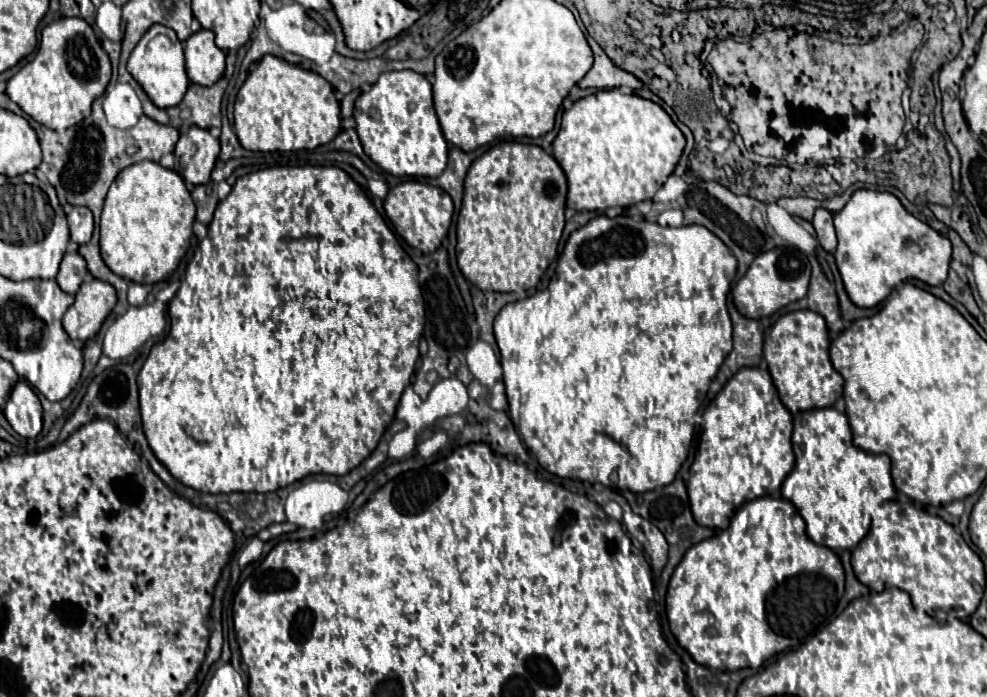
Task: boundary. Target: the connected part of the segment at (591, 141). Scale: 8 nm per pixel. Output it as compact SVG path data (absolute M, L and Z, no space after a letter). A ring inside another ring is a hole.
M600 90L596 94L584 96L570 110L562 114L562 128L554 138L554 158L558 150L558 164L568 178L568 206L576 210L598 210L618 206L628 208L642 200L652 200L656 190L674 172L682 150L684 134L672 122L672 118L662 110L662 106L652 100L640 98L636 94L622 94L618 90Z

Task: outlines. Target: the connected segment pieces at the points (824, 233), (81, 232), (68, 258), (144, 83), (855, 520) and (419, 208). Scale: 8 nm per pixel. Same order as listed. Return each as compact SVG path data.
M818 208L812 224L814 224L820 246L826 252L834 252L836 250L836 230L834 230L834 224L832 224L832 212L828 212L826 208Z
M74 206L68 214L68 226L70 226L70 240L76 244L86 244L92 238L92 230L94 230L90 208Z
M66 254L62 258L62 264L60 264L60 272L56 276L56 282L58 286L68 292L68 294L76 294L84 276L86 276L86 262L80 254Z
M154 24L136 44L128 58L128 72L134 76L136 82L140 82L144 92L158 108L170 108L180 104L190 84L184 66L184 46L172 28L162 24Z
M836 408L806 410L794 416L792 446L796 454L794 470L782 482L782 496L790 500L806 522L806 534L816 544L828 546L832 550L852 550L870 530L872 512L888 500L896 498L894 482L890 476L890 458L886 454L870 454L854 446L852 430L844 412Z
M414 180L394 186L384 200L384 210L386 210L386 216L390 218L390 222L394 224L396 232L412 248L418 248L424 254L432 254L442 244L442 240L452 224L452 214L454 214L452 198L448 192L442 192L442 188L420 184Z

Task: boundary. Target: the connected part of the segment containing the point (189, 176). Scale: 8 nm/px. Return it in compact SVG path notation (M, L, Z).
M190 126L188 132L180 134L174 150L174 170L190 184L206 184L216 164L220 142L204 128Z

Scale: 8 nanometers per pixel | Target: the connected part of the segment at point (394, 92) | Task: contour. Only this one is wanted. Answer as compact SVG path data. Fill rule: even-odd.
M414 70L382 72L378 82L356 98L354 120L364 152L388 174L436 178L444 172L448 144L432 106L432 86L422 74Z

